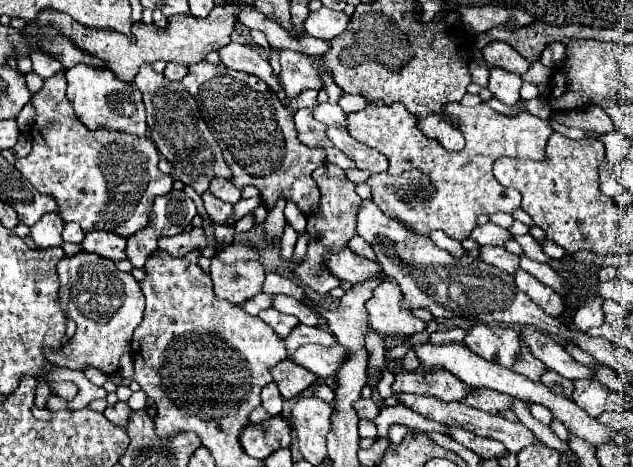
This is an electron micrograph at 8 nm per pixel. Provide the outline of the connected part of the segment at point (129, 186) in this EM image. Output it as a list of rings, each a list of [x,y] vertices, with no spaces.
[[[64,71],[44,79],[44,87],[32,97],[32,107],[36,109],[32,151],[16,161],[16,169],[34,189],[56,199],[62,221],[76,221],[84,231],[116,231],[124,239],[144,229],[154,199],[170,193],[174,183],[170,175],[158,169],[160,153],[156,145],[132,133],[108,131],[106,127],[90,131],[84,127],[66,97]]]

